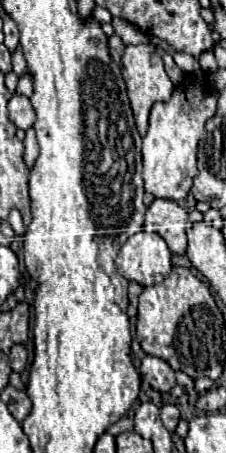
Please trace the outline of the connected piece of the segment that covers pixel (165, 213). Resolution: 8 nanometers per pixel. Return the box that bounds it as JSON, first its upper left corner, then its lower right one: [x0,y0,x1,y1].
[143,198,188,254]

